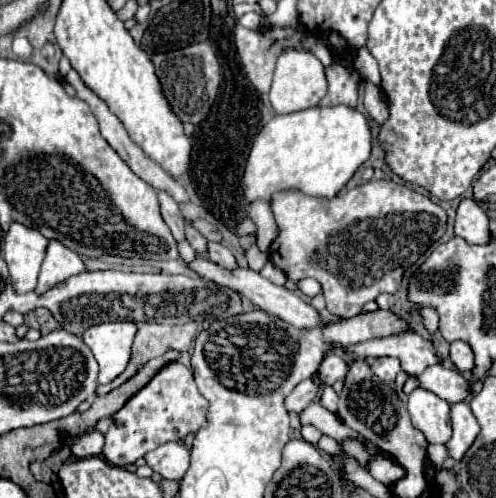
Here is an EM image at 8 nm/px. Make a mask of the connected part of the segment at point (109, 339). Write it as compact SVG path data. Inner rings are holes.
M108 322L90 326L82 334L100 366L98 384L108 384L124 372L130 360L130 346L136 330L138 326L134 322Z

